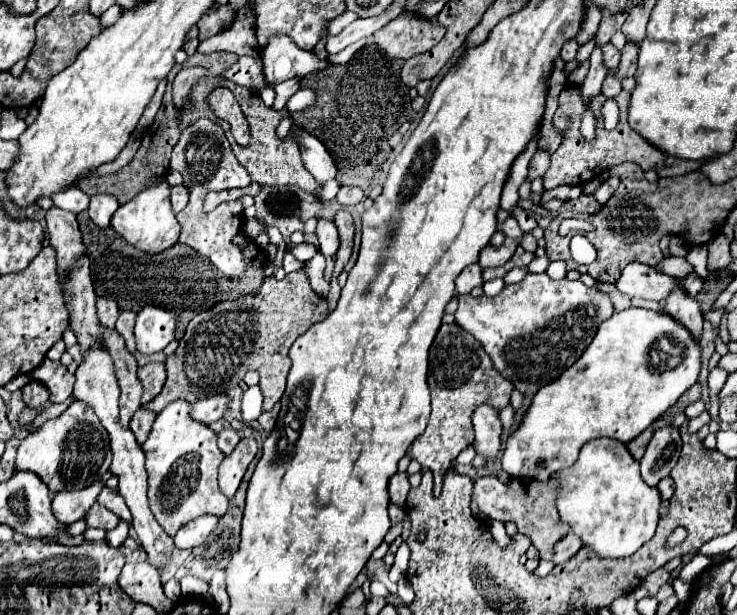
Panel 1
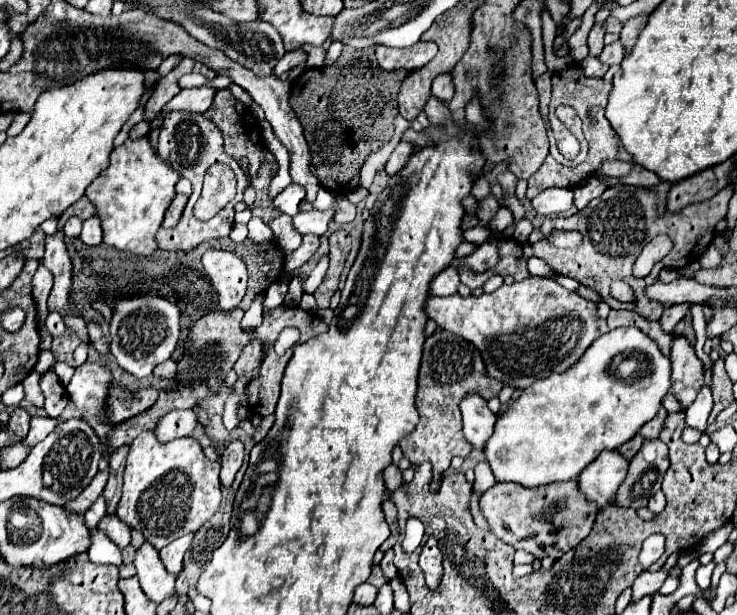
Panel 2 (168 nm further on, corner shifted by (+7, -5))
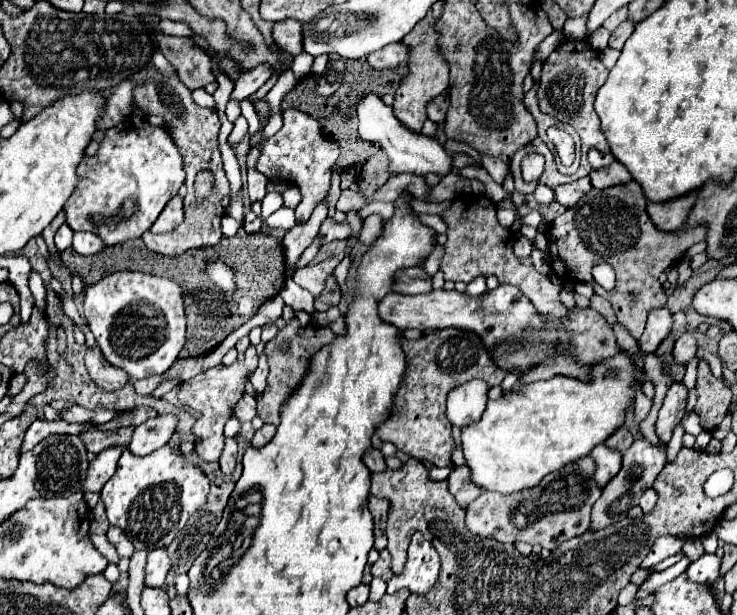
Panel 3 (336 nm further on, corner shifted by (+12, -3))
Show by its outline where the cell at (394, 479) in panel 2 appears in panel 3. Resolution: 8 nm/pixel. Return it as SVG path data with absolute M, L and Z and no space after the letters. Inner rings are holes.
M368 447L366 453L364 453L364 465L370 469L370 471L384 471L386 469L386 463L384 463L384 457L378 449L374 447Z

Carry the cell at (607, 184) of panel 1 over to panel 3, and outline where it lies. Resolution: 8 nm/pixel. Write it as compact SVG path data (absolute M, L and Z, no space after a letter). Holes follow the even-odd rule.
M584 177L584 179L580 179L580 181L570 183L570 185L558 185L558 187L554 187L554 197L556 197L556 201L558 201L560 205L572 207L572 205L574 205L582 195L586 195L590 189L592 189L592 185L590 185L588 177Z

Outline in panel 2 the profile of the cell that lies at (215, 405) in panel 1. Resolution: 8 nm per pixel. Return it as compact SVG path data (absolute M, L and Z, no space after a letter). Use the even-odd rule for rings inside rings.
M175 409L159 419L155 431L161 441L187 437L197 427L197 415L193 409Z

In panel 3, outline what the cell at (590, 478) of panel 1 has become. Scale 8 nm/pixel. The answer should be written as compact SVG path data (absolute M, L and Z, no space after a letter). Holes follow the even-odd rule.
M596 445L596 449L592 449L590 453L596 461L596 481L598 485L606 485L618 471L620 471L620 463L622 463L622 453L608 449L606 445Z

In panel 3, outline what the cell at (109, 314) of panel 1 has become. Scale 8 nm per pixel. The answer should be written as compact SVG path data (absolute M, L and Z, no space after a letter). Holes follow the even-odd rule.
M98 347L88 349L86 353L86 369L90 373L90 379L104 391L116 391L122 389L128 383L128 375L122 369L112 367L100 353Z

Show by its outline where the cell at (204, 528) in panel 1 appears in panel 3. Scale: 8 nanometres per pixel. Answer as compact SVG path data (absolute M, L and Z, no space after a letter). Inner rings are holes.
M156 549L156 551L152 551L152 553L148 555L144 585L146 585L146 587L154 587L154 589L162 587L168 571L170 571L170 559L168 559L166 549Z

